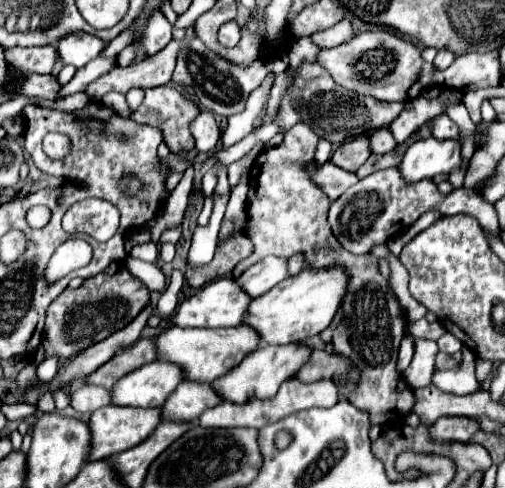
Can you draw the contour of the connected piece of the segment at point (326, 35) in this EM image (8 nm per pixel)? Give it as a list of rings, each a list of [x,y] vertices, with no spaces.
[[[343,19],[329,29],[323,29],[323,31],[309,35],[309,39],[313,39],[313,43],[317,43],[319,49],[331,49],[331,47],[337,47],[337,45],[353,39],[353,35],[355,35],[355,31],[353,31],[351,21]]]

